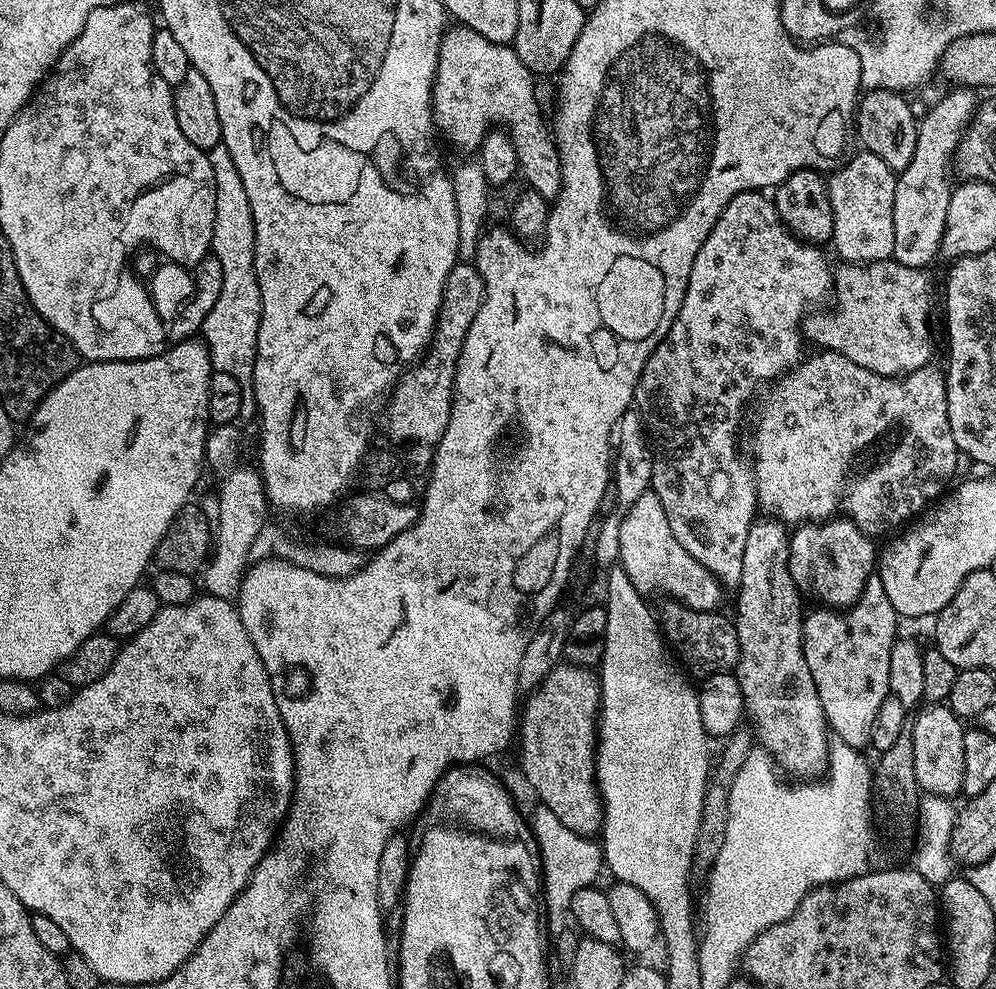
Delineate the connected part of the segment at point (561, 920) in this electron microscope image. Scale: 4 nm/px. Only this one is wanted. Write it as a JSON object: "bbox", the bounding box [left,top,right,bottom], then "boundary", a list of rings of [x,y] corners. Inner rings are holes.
{"bbox":[532,805,603,937],"boundary":[[[537,805],[532,814],[532,830],[540,870],[542,873],[542,902],[544,902],[544,922],[546,930],[551,937],[562,934],[569,927],[569,912],[572,907],[574,893],[580,889],[591,887],[600,872],[603,873],[603,849],[601,845],[591,837],[578,834],[570,830],[549,807]]]}

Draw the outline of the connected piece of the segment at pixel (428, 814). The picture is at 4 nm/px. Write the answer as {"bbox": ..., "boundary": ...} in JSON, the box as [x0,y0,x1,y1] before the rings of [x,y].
{"bbox":[416,764,519,849],"boundary":[[[480,764],[453,765],[444,773],[429,797],[416,848],[424,849],[422,840],[428,840],[432,832],[458,832],[467,828],[473,835],[482,833],[496,839],[513,839],[519,833],[518,812],[507,788],[484,767]]]}

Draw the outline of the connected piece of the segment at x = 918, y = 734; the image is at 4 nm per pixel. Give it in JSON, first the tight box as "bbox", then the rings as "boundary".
{"bbox":[910,703,966,798],"boundary":[[[925,703],[915,713],[910,724],[910,735],[914,742],[916,783],[923,793],[949,798],[961,795],[962,773],[966,770],[966,749],[962,746],[965,731],[965,721],[955,716],[947,703]]]}

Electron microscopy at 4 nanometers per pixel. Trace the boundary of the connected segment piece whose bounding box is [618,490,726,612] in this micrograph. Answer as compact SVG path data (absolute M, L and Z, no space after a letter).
M651 490L642 494L620 516L618 564L639 592L661 592L664 598L682 603L690 610L715 612L721 607L720 603L726 595L724 585L715 574L706 570L706 566L702 566L694 558L690 558L686 550L682 550L682 542L678 542L678 538L674 538L670 530L670 522L666 518L666 510L662 510L662 502Z

